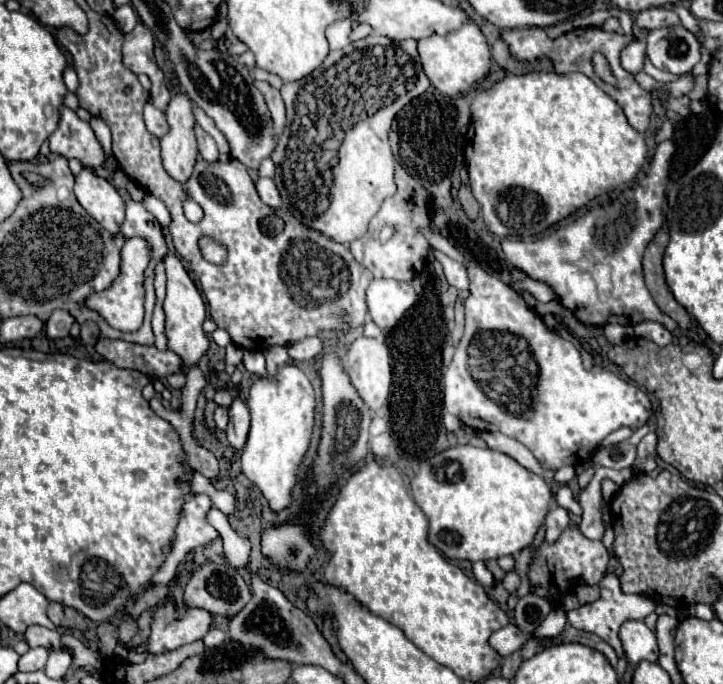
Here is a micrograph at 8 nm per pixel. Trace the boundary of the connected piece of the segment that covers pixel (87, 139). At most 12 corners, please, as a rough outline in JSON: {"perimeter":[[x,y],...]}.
{"perimeter":[[69,107],[49,137],[55,155],[113,181],[91,125]]}

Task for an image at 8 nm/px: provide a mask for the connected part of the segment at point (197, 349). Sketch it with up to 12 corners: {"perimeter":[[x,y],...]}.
{"perimeter":[[167,255],[169,349],[199,363],[209,349],[205,299],[177,255]]}

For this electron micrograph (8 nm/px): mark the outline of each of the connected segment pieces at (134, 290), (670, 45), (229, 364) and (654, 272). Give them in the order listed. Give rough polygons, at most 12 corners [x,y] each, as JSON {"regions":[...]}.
{"regions":[[[127,239],[121,275],[83,305],[113,329],[143,323],[145,239]],[[685,27],[649,31],[647,57],[683,75],[699,63],[697,37]],[[229,344],[226,347],[225,367],[232,374],[241,363],[243,348]],[[659,231],[643,257],[645,285],[679,329],[691,317],[669,291],[663,253],[669,233]]]}

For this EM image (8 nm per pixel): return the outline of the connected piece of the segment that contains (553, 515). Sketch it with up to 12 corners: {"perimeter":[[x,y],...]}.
{"perimeter":[[555,507],[545,519],[545,543],[569,527],[569,513]]}

